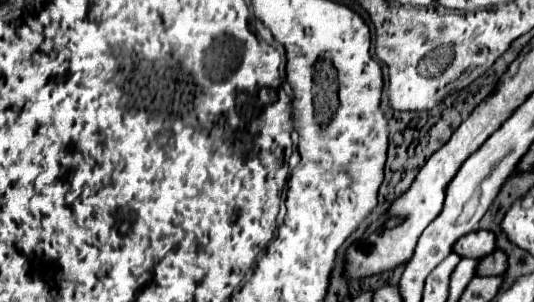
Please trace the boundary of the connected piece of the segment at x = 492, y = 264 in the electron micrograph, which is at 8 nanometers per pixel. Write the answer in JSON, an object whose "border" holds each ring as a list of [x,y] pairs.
{"border":[[[494,250],[492,254],[484,256],[476,268],[478,276],[502,276],[506,272],[506,256],[500,250]]]}

